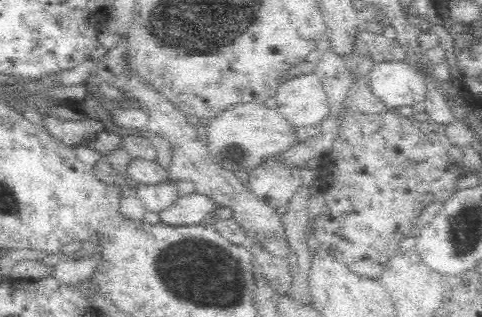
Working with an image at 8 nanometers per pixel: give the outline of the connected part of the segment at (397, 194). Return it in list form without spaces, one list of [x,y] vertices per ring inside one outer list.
[[[349,55],[345,64],[353,76],[351,92],[345,98],[341,120],[337,122],[337,136],[331,146],[331,164],[333,174],[327,192],[322,194],[325,205],[321,212],[309,220],[315,240],[327,246],[327,254],[337,262],[347,266],[357,276],[379,278],[385,260],[395,256],[399,244],[413,230],[413,222],[419,212],[436,199],[442,202],[449,198],[459,187],[460,178],[466,174],[462,164],[462,148],[448,142],[444,126],[433,121],[420,122],[411,117],[401,119],[398,108],[389,108],[381,104],[373,94],[367,80],[369,68],[359,68],[359,56]]]

